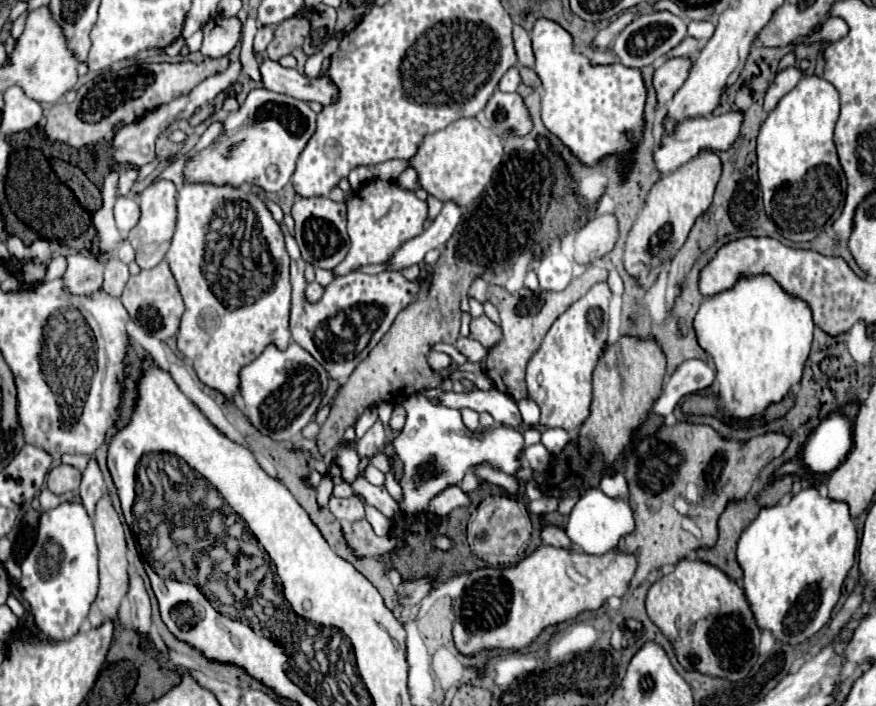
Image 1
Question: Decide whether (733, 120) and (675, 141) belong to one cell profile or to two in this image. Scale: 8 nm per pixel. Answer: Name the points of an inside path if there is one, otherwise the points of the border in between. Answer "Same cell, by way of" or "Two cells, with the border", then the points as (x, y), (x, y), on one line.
Same cell, by way of (683, 145)

